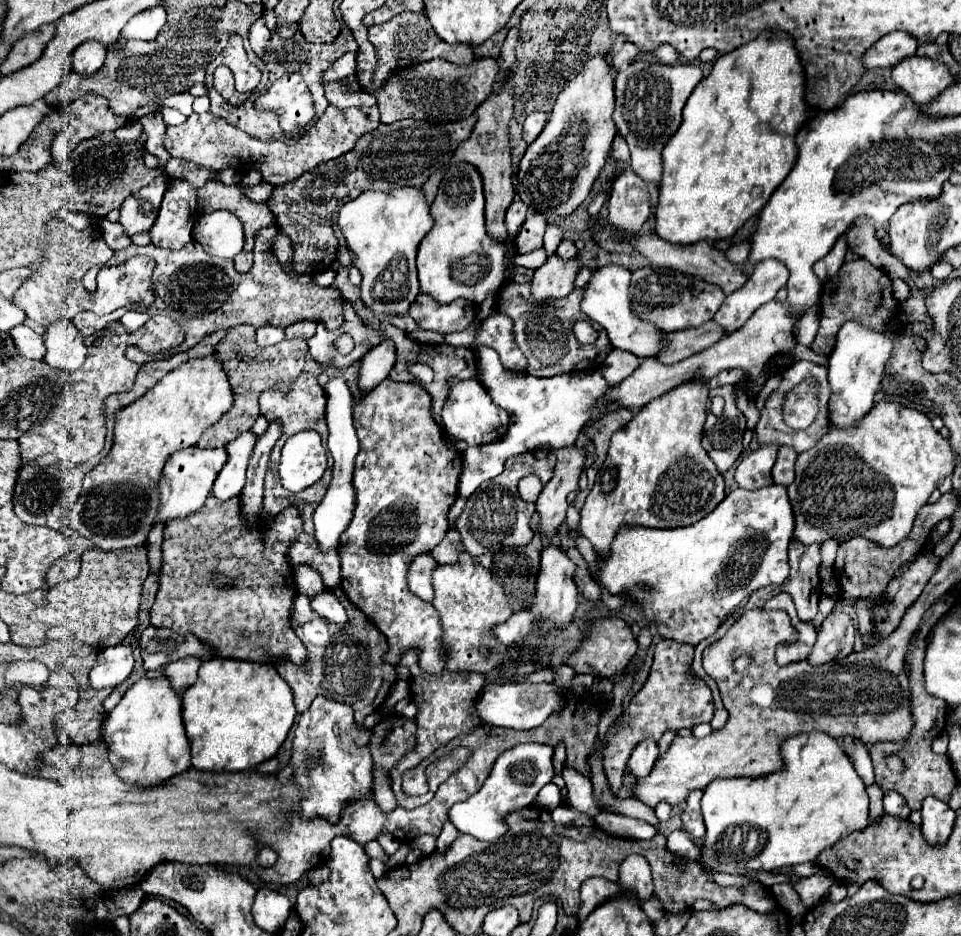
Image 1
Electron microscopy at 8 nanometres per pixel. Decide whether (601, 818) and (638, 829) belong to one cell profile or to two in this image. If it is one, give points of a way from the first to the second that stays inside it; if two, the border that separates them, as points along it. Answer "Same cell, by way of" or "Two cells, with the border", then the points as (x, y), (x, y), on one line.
Same cell, by way of (615, 822)

